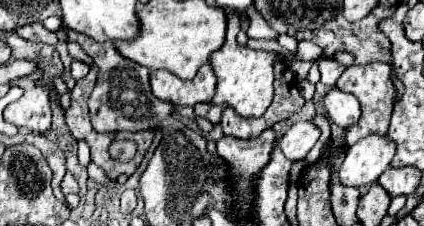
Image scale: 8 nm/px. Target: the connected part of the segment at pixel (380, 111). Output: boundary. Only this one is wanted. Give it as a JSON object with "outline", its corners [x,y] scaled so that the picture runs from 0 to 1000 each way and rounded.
{"outline":[[[882,274],[868,292],[825,292],[816,301],[816,319],[797,345],[797,389],[807,407],[835,416],[854,469],[854,522],[844,549],[816,566],[816,628],[821,646],[840,637],[844,619],[863,611],[868,593],[892,593],[892,602],[910,602],[915,584],[915,549],[920,549],[920,513],[925,513],[925,451],[929,451],[929,381],[920,354],[920,292],[901,283],[901,274]]]}

